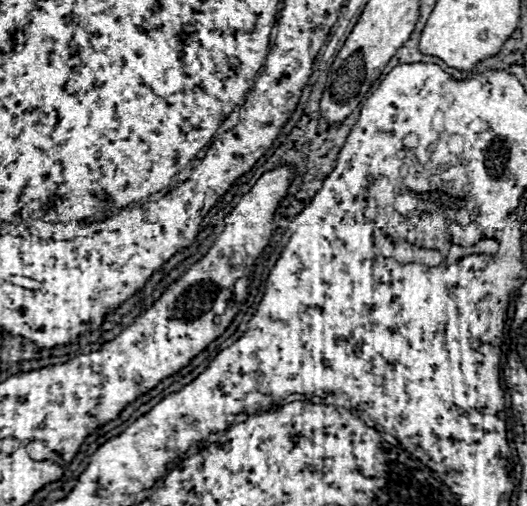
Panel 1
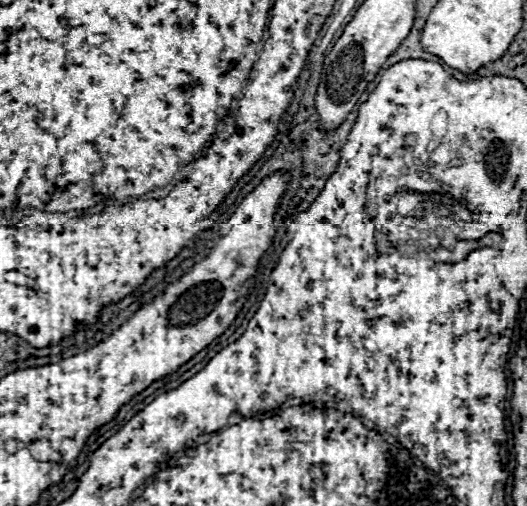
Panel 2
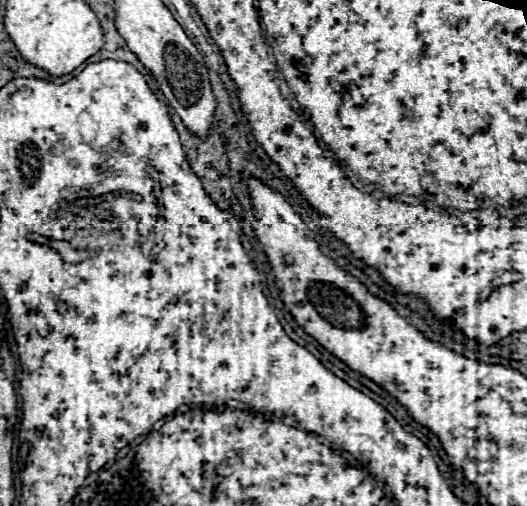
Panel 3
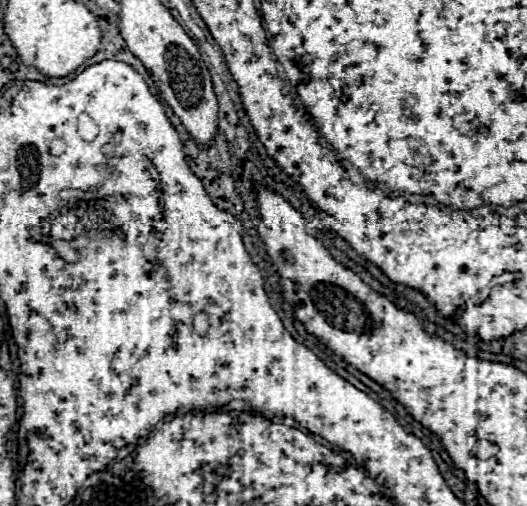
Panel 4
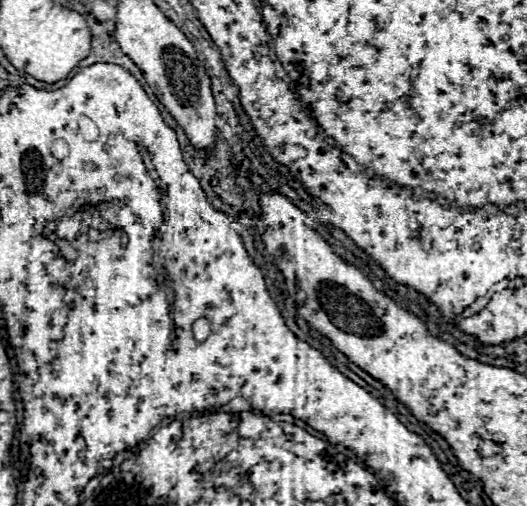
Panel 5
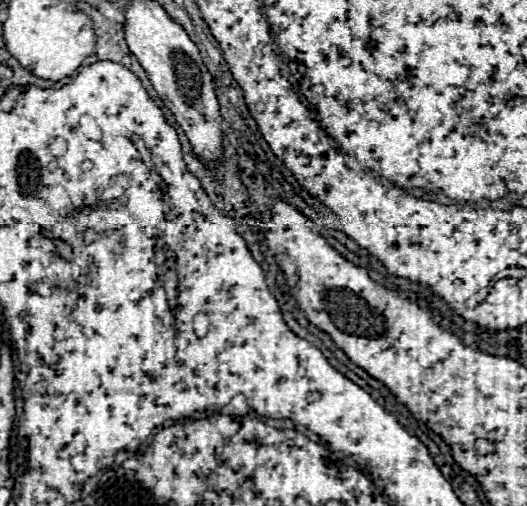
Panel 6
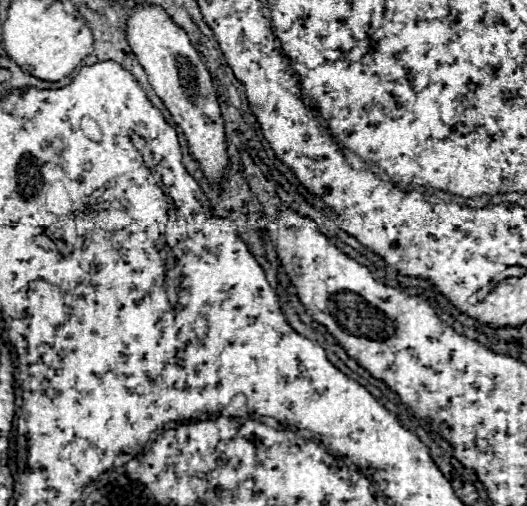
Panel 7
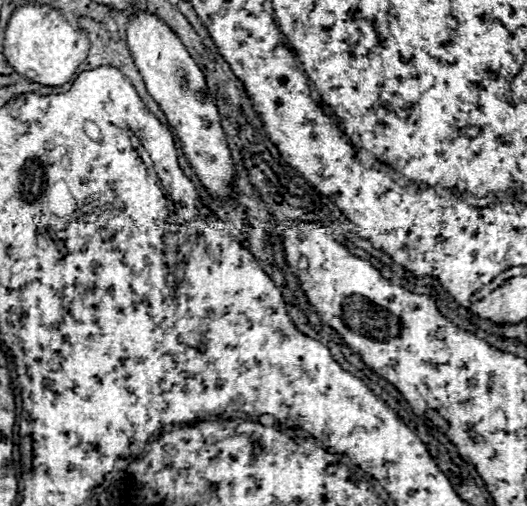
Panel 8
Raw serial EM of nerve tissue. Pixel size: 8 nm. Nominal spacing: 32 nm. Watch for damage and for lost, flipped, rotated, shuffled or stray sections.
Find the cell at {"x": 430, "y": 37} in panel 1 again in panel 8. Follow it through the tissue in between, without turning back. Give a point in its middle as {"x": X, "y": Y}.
{"x": 41, "y": 44}

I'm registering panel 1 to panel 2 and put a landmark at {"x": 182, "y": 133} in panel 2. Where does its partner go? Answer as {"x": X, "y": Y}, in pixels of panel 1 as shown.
{"x": 180, "y": 136}

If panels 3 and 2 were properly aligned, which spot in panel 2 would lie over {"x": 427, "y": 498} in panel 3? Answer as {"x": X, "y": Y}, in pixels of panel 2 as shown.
{"x": 99, "y": 498}

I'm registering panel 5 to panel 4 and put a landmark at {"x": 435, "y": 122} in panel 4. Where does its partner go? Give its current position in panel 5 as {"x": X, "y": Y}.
{"x": 438, "y": 121}

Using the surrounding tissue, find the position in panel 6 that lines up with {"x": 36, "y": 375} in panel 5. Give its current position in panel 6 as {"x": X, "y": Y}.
{"x": 38, "y": 374}

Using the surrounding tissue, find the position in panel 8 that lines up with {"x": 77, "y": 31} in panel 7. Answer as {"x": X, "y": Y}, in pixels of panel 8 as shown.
{"x": 77, "y": 36}

